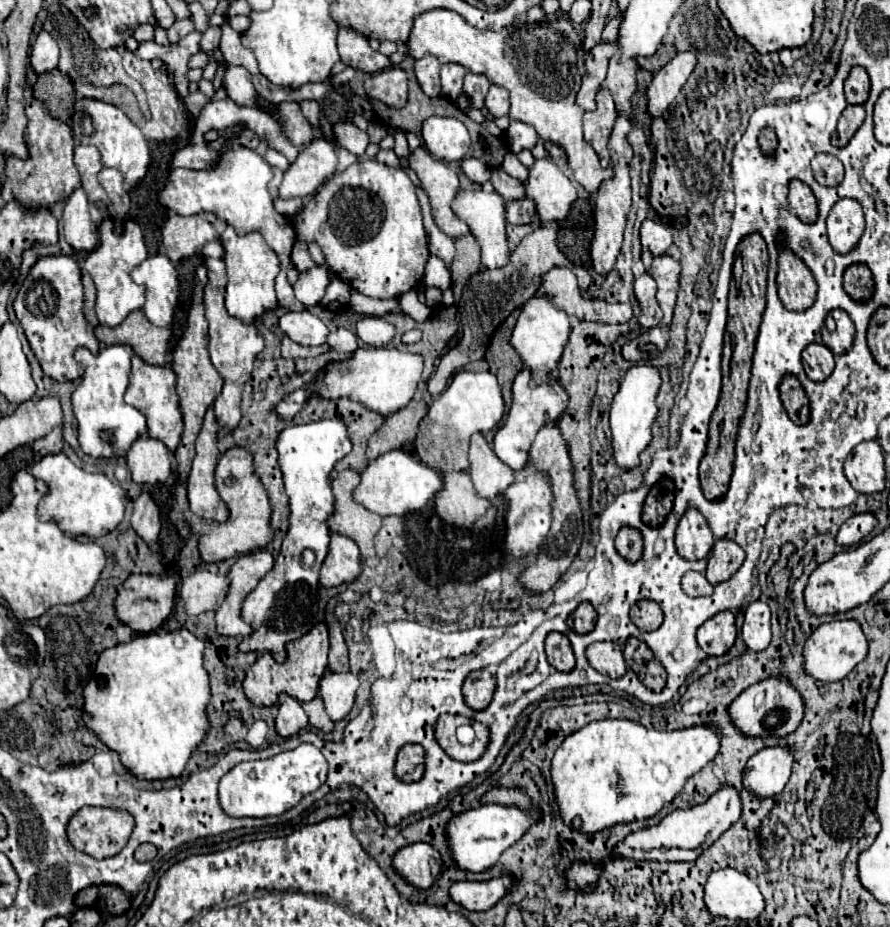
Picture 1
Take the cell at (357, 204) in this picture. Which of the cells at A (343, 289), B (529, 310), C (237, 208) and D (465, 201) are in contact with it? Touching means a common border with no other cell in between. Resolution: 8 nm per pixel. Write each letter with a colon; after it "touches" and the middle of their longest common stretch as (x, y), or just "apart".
A: touches (342, 279)
B: apart
C: touches (293, 230)
D: apart

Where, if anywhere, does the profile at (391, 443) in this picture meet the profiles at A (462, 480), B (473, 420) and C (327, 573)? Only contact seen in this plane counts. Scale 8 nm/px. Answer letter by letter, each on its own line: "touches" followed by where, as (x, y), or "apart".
A: apart
B: touches (419, 423)
C: apart

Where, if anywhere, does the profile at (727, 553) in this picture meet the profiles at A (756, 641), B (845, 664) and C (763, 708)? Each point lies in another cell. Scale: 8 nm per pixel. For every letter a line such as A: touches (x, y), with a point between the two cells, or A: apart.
A: apart
B: apart
C: apart

